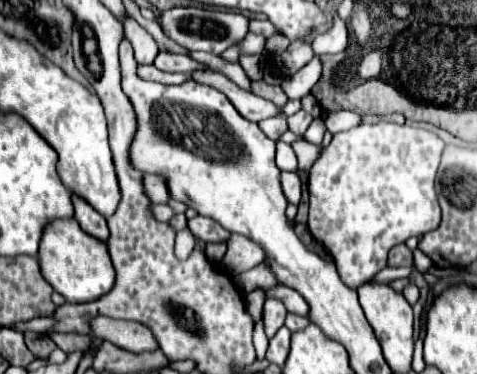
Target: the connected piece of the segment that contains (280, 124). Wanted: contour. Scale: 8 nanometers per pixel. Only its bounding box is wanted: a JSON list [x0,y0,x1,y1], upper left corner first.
[258,107,288,141]

